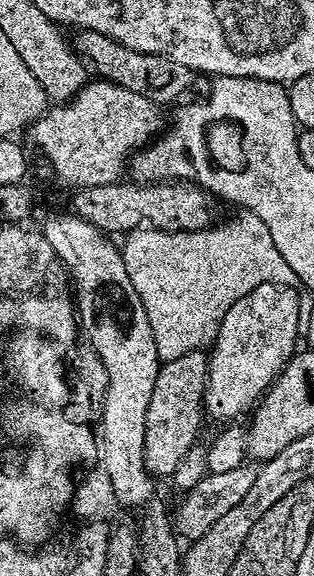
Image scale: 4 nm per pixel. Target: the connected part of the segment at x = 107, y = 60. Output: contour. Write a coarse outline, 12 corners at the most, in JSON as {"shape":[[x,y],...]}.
{"shape":[[82,30],[72,47],[95,77],[165,106],[196,80],[166,56]]}

